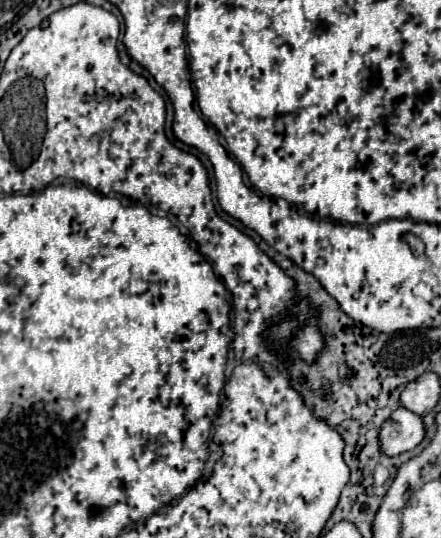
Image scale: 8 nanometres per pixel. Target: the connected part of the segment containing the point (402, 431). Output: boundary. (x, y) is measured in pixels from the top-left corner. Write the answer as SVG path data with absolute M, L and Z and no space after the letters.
M396 408L384 422L378 434L378 442L384 454L396 456L416 448L424 440L422 418L406 408Z

